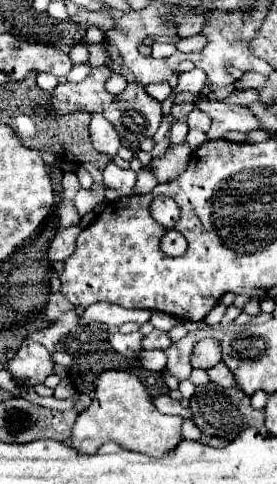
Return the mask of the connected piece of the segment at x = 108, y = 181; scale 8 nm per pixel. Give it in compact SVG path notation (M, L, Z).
M108 163L104 169L104 187L118 193L118 197L134 195L136 173L132 169L120 169L116 163Z

